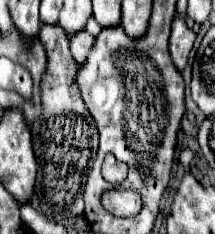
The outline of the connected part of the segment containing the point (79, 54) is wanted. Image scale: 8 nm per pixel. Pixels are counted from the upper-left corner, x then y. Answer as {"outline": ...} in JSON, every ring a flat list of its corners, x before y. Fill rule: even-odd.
{"outline":[[82,30,70,38,70,50,72,50,72,56,78,62,78,66,84,66,92,44,94,44,94,36,88,34,86,30]]}

